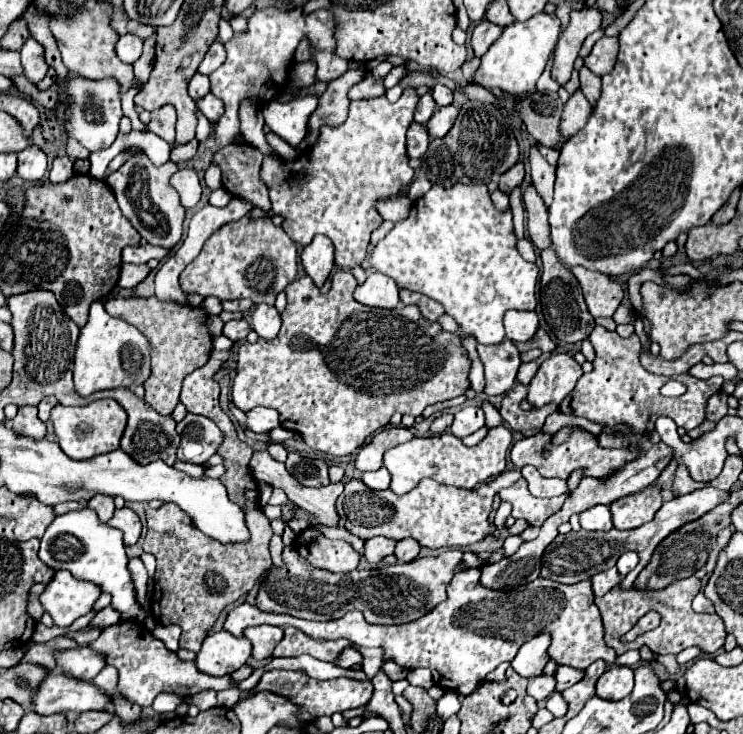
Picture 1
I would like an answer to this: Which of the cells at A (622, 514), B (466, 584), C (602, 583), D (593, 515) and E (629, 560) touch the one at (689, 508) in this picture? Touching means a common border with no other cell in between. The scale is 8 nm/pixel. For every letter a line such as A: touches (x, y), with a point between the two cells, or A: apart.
A: touches (641, 524)
B: touches (563, 582)
C: touches (602, 571)
D: touches (596, 530)
E: touches (630, 550)

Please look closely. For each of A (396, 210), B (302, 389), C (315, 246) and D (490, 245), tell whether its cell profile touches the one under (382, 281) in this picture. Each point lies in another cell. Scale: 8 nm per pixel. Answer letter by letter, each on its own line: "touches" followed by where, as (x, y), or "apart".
A: apart
B: touches (370, 306)
C: apart
D: touches (388, 276)

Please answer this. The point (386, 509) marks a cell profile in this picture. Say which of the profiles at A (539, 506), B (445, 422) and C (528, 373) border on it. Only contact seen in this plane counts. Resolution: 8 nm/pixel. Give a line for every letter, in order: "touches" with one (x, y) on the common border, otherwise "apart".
A: touches (508, 486)
B: apart
C: apart

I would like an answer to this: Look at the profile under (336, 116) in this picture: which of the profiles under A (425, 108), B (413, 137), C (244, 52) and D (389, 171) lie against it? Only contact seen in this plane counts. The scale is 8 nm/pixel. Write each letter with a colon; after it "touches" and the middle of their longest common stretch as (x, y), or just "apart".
A: apart
B: apart
C: touches (338, 77)
D: touches (331, 125)

